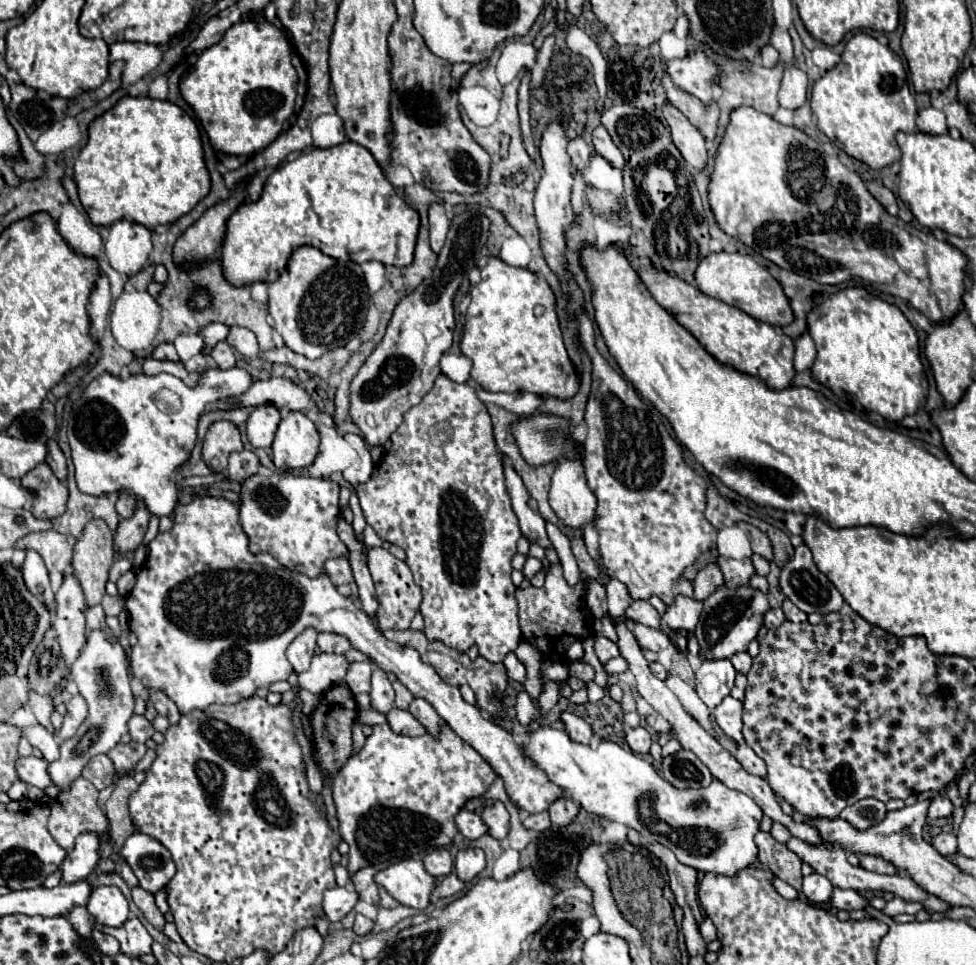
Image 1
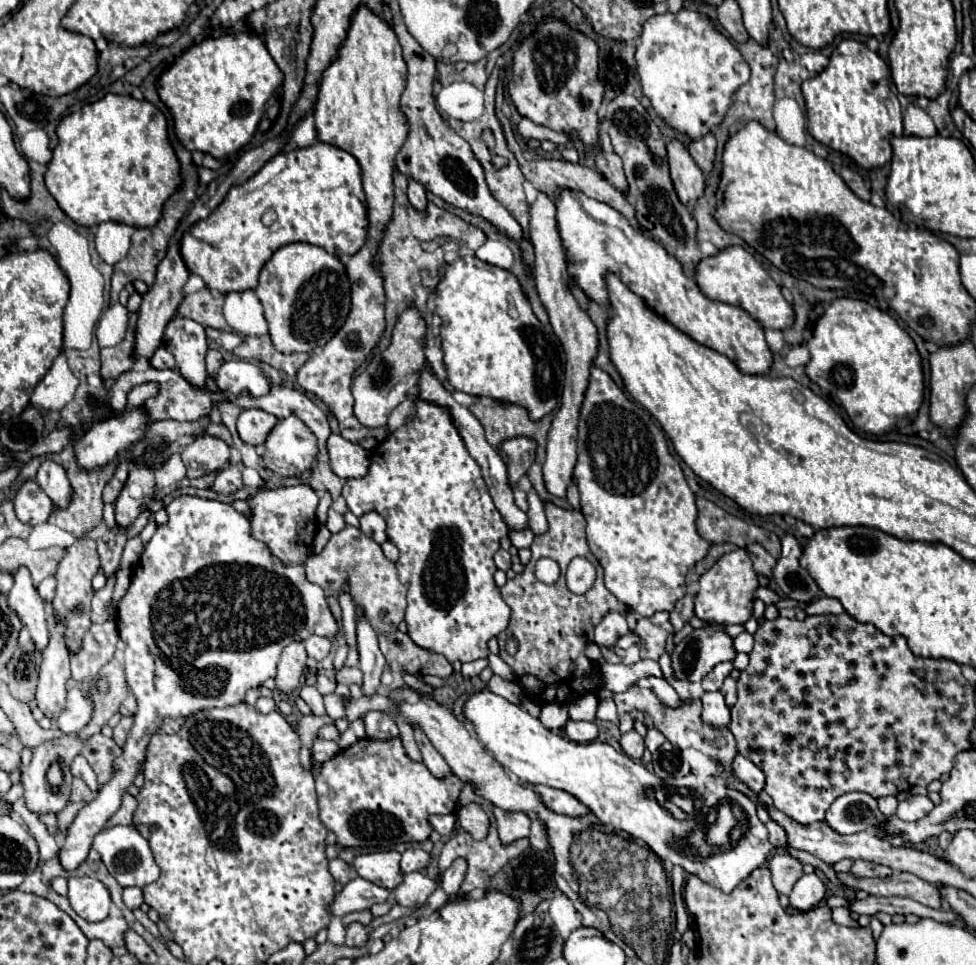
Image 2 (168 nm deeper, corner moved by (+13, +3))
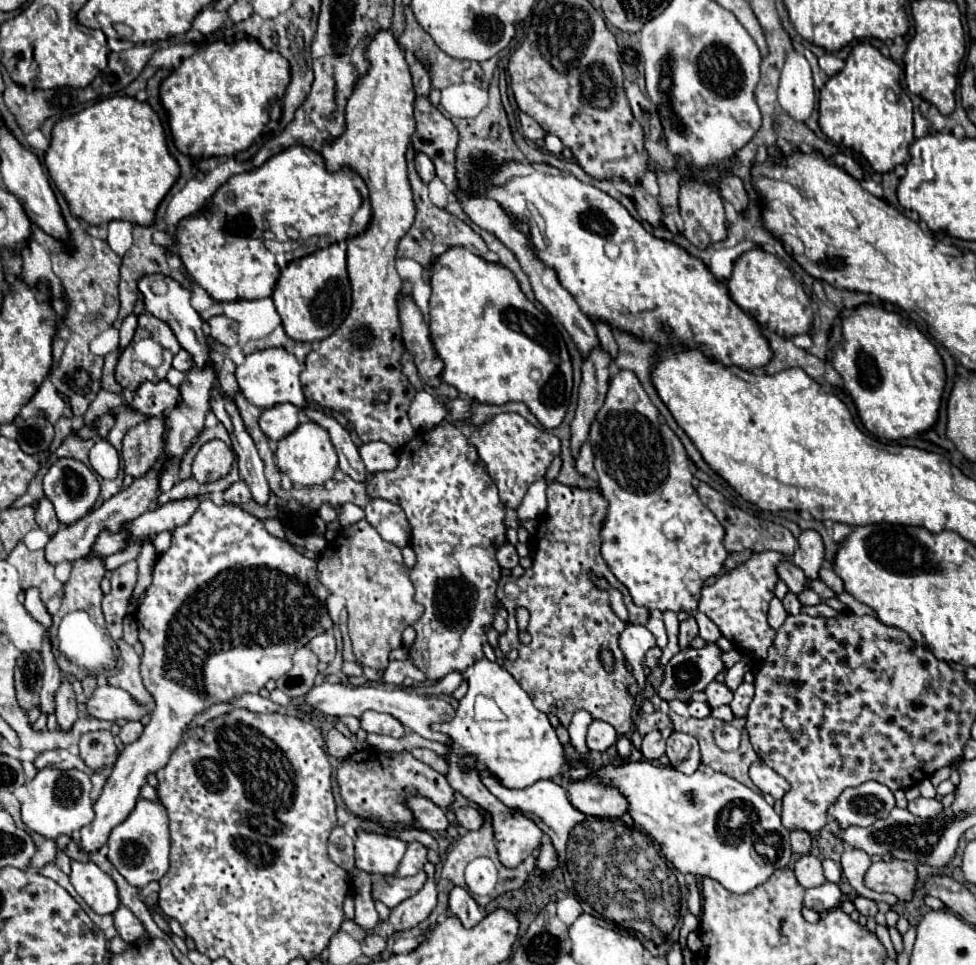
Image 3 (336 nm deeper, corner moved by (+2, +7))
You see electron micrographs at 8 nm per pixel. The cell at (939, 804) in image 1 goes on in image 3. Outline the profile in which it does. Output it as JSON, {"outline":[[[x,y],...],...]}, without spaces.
{"outline":[[[919,797],[919,799],[911,801],[907,809],[909,809],[913,815],[917,815],[917,817],[935,817],[935,815],[939,815],[939,813],[943,811],[943,805],[941,805],[939,799]]]}

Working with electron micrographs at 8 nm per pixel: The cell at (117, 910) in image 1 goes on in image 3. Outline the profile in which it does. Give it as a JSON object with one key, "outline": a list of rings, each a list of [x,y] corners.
{"outline":[[[71,861],[71,885],[79,897],[99,915],[113,913],[119,907],[119,895],[115,881],[103,873],[95,863]]]}

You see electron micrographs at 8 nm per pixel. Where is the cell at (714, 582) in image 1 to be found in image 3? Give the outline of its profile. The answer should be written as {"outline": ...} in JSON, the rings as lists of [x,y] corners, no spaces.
{"outline":[[[693,617],[685,619],[681,623],[681,629],[679,629],[679,647],[681,649],[689,649],[691,647],[691,641],[697,637],[697,623]]]}

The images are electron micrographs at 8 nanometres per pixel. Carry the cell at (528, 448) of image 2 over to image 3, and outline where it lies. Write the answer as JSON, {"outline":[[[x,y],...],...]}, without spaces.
{"outline":[[[499,413],[491,417],[483,425],[467,433],[467,439],[469,445],[475,447],[481,463],[499,489],[501,503],[507,509],[517,509],[521,505],[529,485],[543,479],[551,461],[561,453],[561,443],[551,431],[531,425],[517,413]]]}

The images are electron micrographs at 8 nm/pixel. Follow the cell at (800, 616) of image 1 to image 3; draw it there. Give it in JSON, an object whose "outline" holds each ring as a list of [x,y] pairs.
{"outline":[[[819,603],[819,605],[815,605],[815,607],[803,607],[803,611],[805,611],[807,615],[811,615],[811,617],[837,617],[837,615],[839,615],[839,611],[827,607],[825,603]]]}

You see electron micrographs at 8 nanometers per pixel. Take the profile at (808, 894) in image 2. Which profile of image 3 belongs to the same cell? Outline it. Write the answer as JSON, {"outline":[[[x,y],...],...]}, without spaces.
{"outline":[[[825,883],[813,889],[805,891],[805,899],[803,899],[803,907],[809,907],[817,913],[827,913],[831,909],[835,909],[841,903],[843,893],[839,891],[839,887],[835,883]]]}

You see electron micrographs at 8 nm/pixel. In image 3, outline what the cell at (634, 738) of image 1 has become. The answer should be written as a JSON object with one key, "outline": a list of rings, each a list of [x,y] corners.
{"outline":[[[651,731],[643,737],[641,753],[647,761],[657,761],[661,755],[665,755],[665,741],[659,731]]]}

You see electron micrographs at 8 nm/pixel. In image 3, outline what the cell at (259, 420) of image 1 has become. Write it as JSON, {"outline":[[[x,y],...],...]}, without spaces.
{"outline":[[[283,403],[283,405],[275,405],[271,409],[263,409],[259,423],[261,423],[263,433],[269,439],[279,441],[299,427],[301,417],[299,417],[299,409],[295,405]]]}

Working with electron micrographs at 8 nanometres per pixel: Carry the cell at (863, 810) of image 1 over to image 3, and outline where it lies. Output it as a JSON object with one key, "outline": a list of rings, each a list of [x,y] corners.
{"outline":[[[867,781],[867,783],[857,785],[857,787],[847,787],[847,789],[837,797],[837,801],[829,807],[829,815],[831,815],[833,819],[837,819],[843,829],[849,827],[849,825],[869,827],[869,825],[873,825],[877,819],[887,817],[893,807],[895,807],[893,791],[887,789],[885,785],[877,783],[877,781]]]}

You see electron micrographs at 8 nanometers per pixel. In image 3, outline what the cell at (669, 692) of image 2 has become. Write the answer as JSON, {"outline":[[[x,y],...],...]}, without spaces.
{"outline":[[[689,701],[687,703],[687,709],[689,709],[689,713],[693,715],[693,717],[697,717],[697,719],[703,719],[703,717],[709,717],[711,715],[711,707],[703,701],[703,703],[699,703],[699,701]]]}

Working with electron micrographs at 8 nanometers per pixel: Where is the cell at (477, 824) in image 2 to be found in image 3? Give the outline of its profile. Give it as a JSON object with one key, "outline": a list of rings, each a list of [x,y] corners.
{"outline":[[[473,807],[455,809],[455,811],[451,811],[451,813],[455,815],[457,823],[459,823],[461,827],[469,829],[469,831],[475,831],[475,829],[479,829],[479,827],[483,825],[483,817],[481,817],[481,813],[479,813],[477,809],[473,809]]]}

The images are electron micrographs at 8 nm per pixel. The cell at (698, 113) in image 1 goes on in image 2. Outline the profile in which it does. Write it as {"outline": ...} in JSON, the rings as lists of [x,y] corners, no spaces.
{"outline":[[[708,133],[708,137],[700,137],[700,141],[688,141],[688,151],[694,157],[694,161],[698,163],[698,167],[708,173],[712,169],[714,151],[716,151],[714,135]]]}

